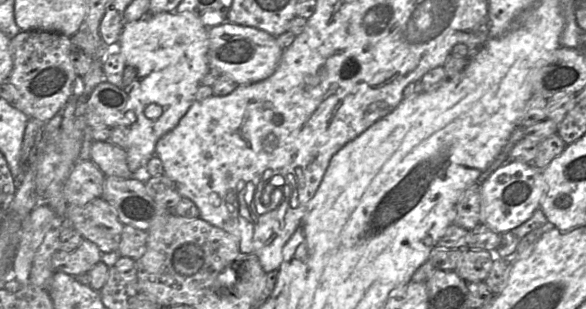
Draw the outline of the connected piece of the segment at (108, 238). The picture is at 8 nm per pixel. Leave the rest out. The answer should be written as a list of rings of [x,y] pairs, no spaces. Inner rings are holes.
[[[102,197],[84,205],[68,204],[66,216],[83,239],[95,243],[102,253],[118,252],[124,225]]]

